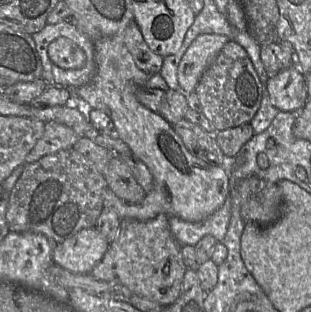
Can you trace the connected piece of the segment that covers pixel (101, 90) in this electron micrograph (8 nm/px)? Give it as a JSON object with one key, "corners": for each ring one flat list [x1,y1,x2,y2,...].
{"corners":[[134,21,116,35,93,44,95,73,87,84,71,89,74,101,105,112,113,122,114,134,147,166,153,177,153,188,142,202,128,203,107,188,103,196,104,207,113,209,120,220,147,221,160,214,176,216,187,222,204,220,222,206,230,195,228,172,221,165,210,164,194,156,172,124,136,98,138,89,160,72,163,57,148,47]]}

